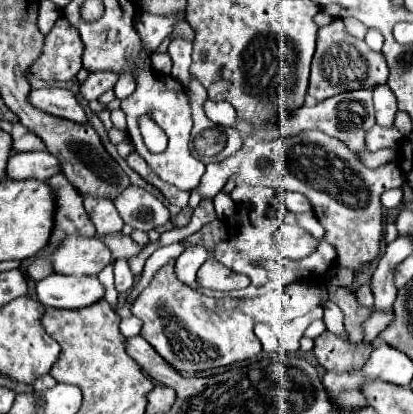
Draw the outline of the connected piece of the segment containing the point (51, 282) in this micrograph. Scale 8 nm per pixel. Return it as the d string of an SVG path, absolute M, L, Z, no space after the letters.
M52 273L36 283L38 301L56 309L80 309L104 297L104 287L96 277L74 277Z

